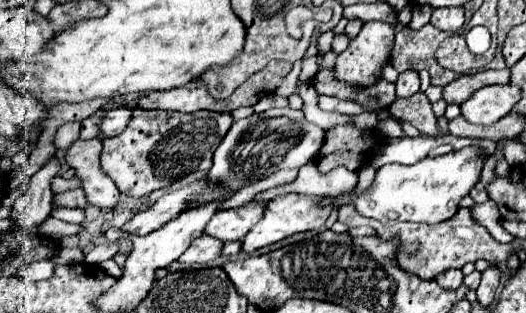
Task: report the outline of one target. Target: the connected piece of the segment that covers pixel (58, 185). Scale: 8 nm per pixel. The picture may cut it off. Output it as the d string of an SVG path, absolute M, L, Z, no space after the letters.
M57 175L53 181L51 181L51 189L53 193L63 193L63 191L69 191L69 189L75 189L79 187L79 177L73 177L73 179L63 179L61 175Z

